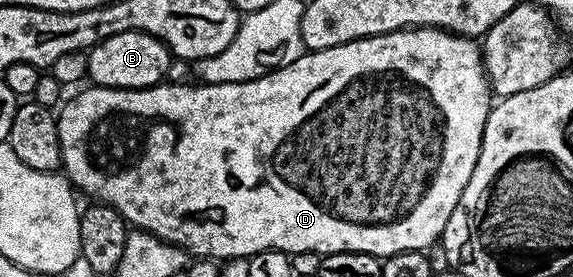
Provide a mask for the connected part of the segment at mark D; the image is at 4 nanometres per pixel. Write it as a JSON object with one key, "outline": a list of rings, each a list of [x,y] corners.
{"outline":[[[407,27],[403,31],[388,31],[382,35],[372,35],[366,39],[356,39],[343,45],[335,45],[331,49],[322,51],[309,51],[301,55],[291,65],[280,67],[274,71],[268,71],[263,77],[243,81],[242,83],[203,83],[194,82],[194,87],[189,83],[169,83],[162,81],[155,87],[99,87],[89,85],[86,91],[81,91],[69,104],[66,102],[60,108],[56,116],[57,121],[57,144],[61,146],[61,167],[64,174],[74,188],[82,195],[90,195],[90,200],[98,204],[114,207],[120,215],[125,218],[126,224],[137,229],[150,231],[155,237],[163,241],[173,243],[177,247],[182,247],[186,253],[193,257],[212,257],[217,261],[228,261],[232,259],[242,259],[252,257],[261,251],[283,251],[290,256],[298,255],[304,251],[313,251],[317,255],[334,255],[340,251],[358,251],[368,255],[378,257],[388,257],[395,253],[404,251],[425,251],[440,240],[441,234],[445,232],[447,221],[459,205],[459,197],[463,189],[467,189],[467,181],[471,181],[471,173],[475,173],[475,161],[479,161],[481,152],[481,138],[485,132],[485,122],[489,116],[491,106],[491,90],[489,80],[486,78],[485,67],[482,63],[482,48],[478,46],[472,38],[455,35],[452,31],[443,31],[439,27]]]}

